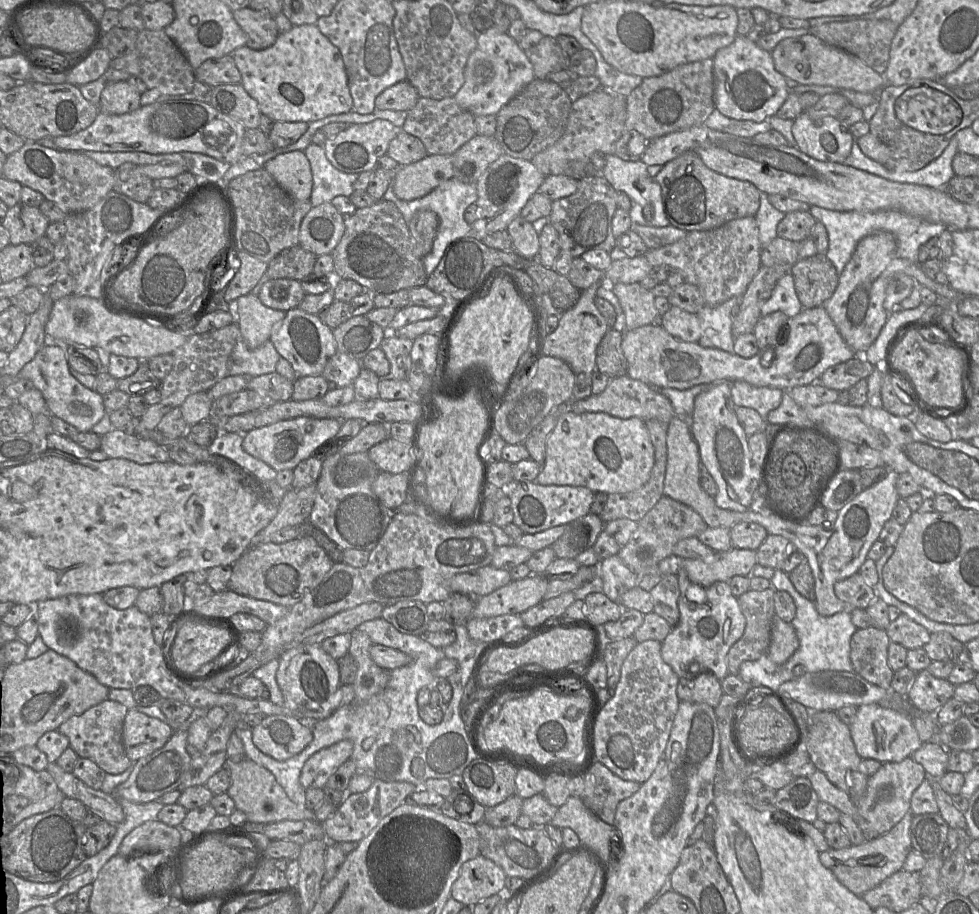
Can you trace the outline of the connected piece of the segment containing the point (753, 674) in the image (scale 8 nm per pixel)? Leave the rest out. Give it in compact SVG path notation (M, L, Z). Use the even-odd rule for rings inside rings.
M768 653L752 662L742 662L738 676L746 682L753 683L755 686L766 686L775 692L781 684L796 678L793 670L788 671L786 666L777 666L769 658Z

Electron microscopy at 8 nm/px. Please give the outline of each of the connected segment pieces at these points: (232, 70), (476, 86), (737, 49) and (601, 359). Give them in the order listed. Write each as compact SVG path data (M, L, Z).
M231 55L203 62L195 69L195 78L211 87L220 84L240 84L242 81L241 73Z
M495 26L477 33L476 40L477 46L464 68L464 83L454 98L473 116L496 116L506 103L535 79L533 66L518 43Z
M737 35L730 45L715 53L713 56L713 76L715 108L724 116L736 120L766 121L769 117L777 114L792 90L789 81L775 69L771 53L759 48L745 35Z
M607 331L596 349L596 367L610 378L627 373L627 361L621 349L622 332Z

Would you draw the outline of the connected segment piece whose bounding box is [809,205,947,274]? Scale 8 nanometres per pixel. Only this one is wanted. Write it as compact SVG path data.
M812 205L809 208L809 212L827 230L829 245L825 256L835 266L838 274L842 272L845 265L851 259L858 243L868 235L878 232L892 234L897 244L897 255L912 263L919 264L918 256L920 248L929 239L938 237L947 229L944 224L929 222L894 210L878 212L835 211Z

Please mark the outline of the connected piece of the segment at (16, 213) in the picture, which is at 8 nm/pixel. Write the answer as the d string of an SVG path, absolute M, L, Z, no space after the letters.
M22 203L10 207L1 223L8 230L12 245L31 245L40 237L45 236L49 224L49 220L39 208Z

